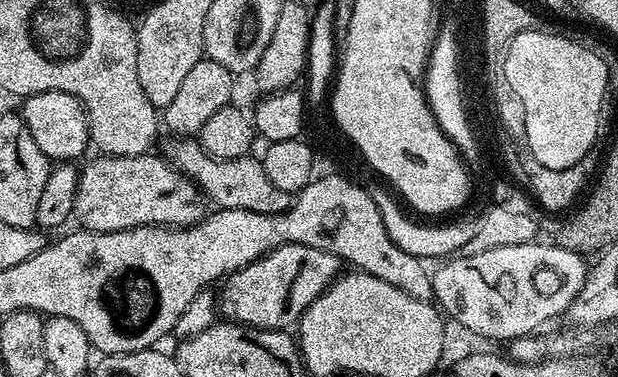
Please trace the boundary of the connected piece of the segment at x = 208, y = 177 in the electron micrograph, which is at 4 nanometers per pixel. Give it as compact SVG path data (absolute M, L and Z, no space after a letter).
M172 139L168 145L167 160L173 169L191 179L213 206L238 211L259 213L282 213L293 203L293 194L281 191L266 179L263 160L255 156L239 157L229 161L218 161L200 146L196 139Z

